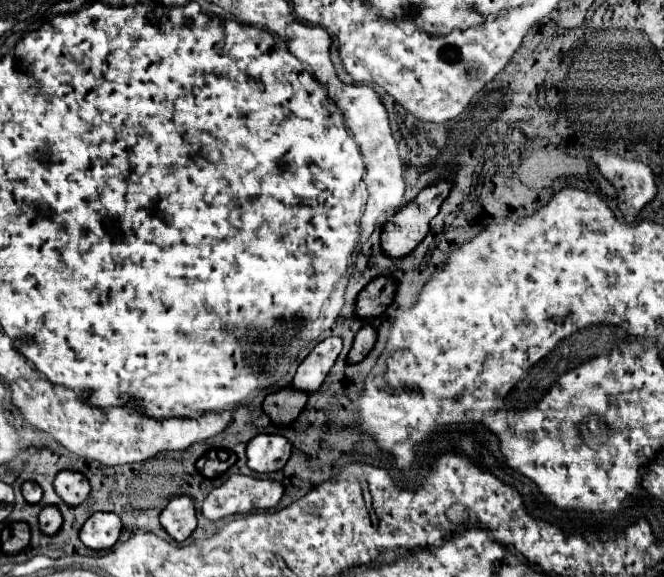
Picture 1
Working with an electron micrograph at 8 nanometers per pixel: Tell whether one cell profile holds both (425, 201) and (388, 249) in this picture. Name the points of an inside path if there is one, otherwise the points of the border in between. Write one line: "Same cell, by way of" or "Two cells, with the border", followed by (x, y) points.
Same cell, by way of (423, 210)

